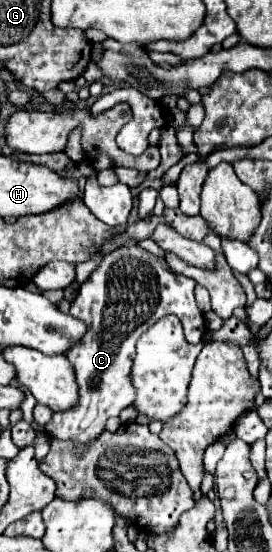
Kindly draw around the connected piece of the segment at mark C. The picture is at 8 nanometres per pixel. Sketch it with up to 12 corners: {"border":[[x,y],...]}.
{"border":[[138,245],[102,257],[70,315],[80,387],[50,437],[74,455],[134,401],[138,337],[176,315],[206,333],[196,283]]}

